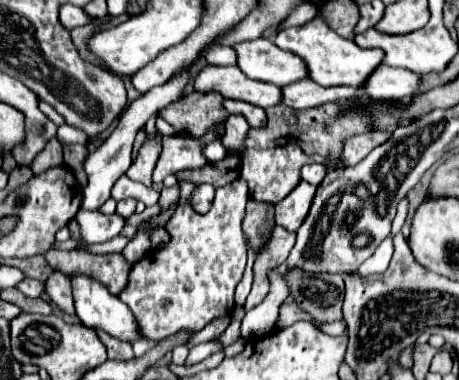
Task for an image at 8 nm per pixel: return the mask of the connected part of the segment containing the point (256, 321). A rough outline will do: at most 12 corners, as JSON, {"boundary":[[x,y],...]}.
{"boundary":[[281,270],[269,272],[271,290],[241,320],[243,338],[263,338],[289,296]]}

